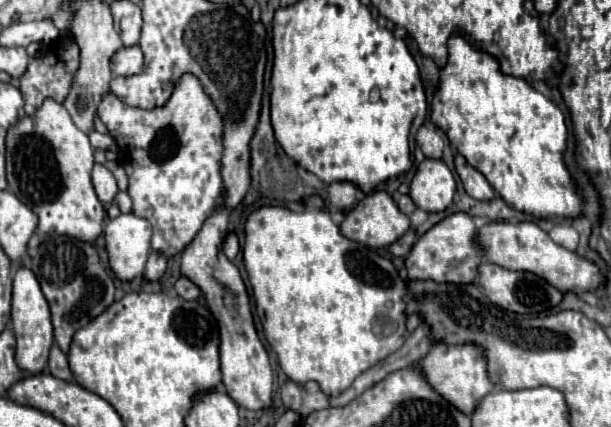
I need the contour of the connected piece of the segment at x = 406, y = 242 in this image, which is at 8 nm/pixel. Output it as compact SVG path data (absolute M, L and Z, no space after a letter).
M411 229L411 231L407 231L403 237L399 237L395 243L391 243L389 245L389 253L391 255L395 255L395 257L405 257L407 253L409 253L409 249L411 249L411 245L413 245L413 241L415 241L415 231Z

